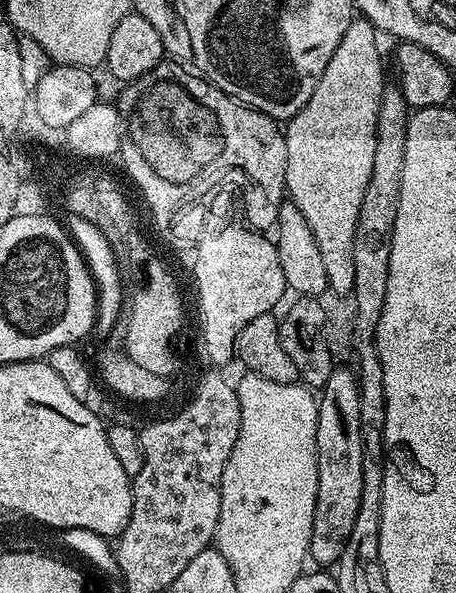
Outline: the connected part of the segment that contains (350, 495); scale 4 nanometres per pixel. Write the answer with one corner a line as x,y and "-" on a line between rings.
333,367
330,378
318,396
319,418
316,427
318,491
314,504
309,557
318,566
335,565
345,549
362,494
362,438
360,381
351,367

